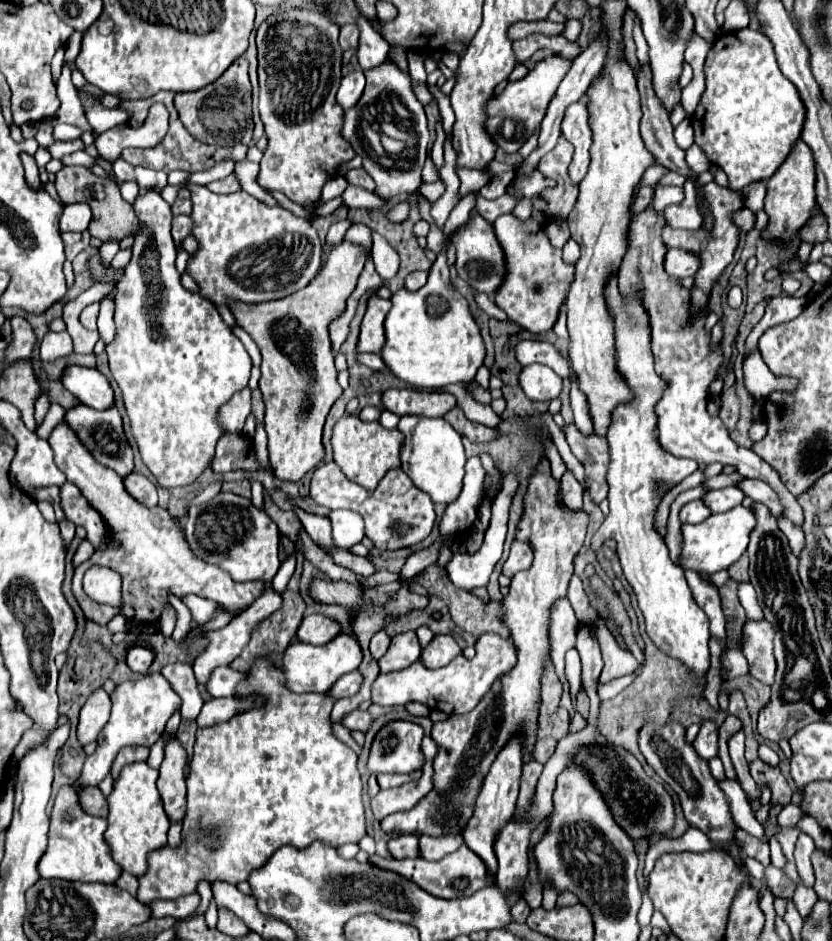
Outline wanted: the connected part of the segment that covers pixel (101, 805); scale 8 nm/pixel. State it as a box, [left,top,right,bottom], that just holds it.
[79,788,109,818]

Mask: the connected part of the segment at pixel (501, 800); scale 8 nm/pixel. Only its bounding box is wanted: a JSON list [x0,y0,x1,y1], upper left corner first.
[463,738,521,876]

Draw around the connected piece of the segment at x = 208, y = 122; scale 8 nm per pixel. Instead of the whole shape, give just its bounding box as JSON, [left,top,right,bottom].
[175,58,253,146]

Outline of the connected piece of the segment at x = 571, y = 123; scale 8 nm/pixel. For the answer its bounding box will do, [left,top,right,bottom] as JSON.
[561,94,593,184]

